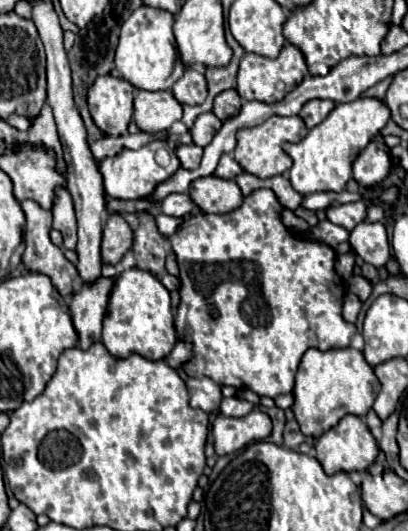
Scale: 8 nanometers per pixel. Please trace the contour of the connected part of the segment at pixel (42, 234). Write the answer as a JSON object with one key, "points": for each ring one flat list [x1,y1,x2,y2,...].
{"points":[[23,201,21,203,25,217,27,217,27,227,25,227,25,253,23,253,23,263,35,271,35,273,43,273,51,279,51,283,55,285,55,289,61,293,61,297,69,299,73,293,73,281,79,277,77,267,73,263,69,263,69,259,63,255,61,247,53,245,49,239,49,231,51,231,51,213,45,211,43,207,39,207,35,201]]}

